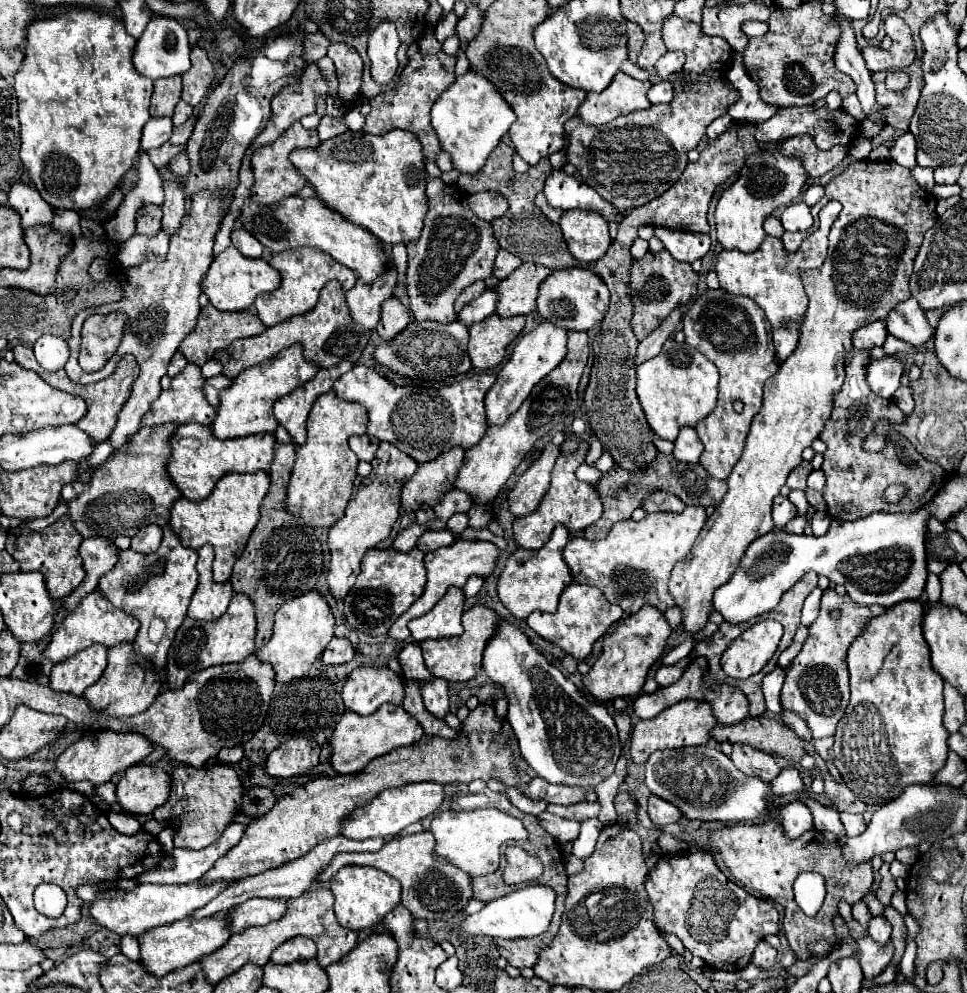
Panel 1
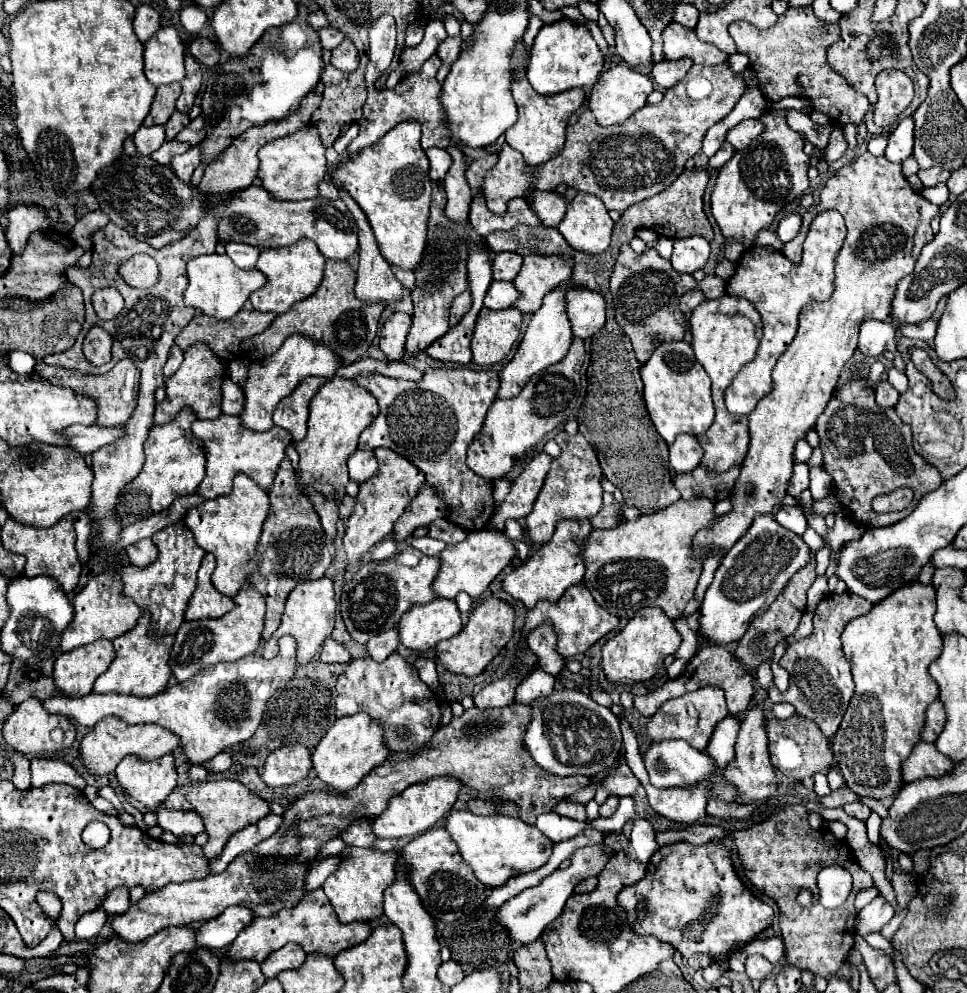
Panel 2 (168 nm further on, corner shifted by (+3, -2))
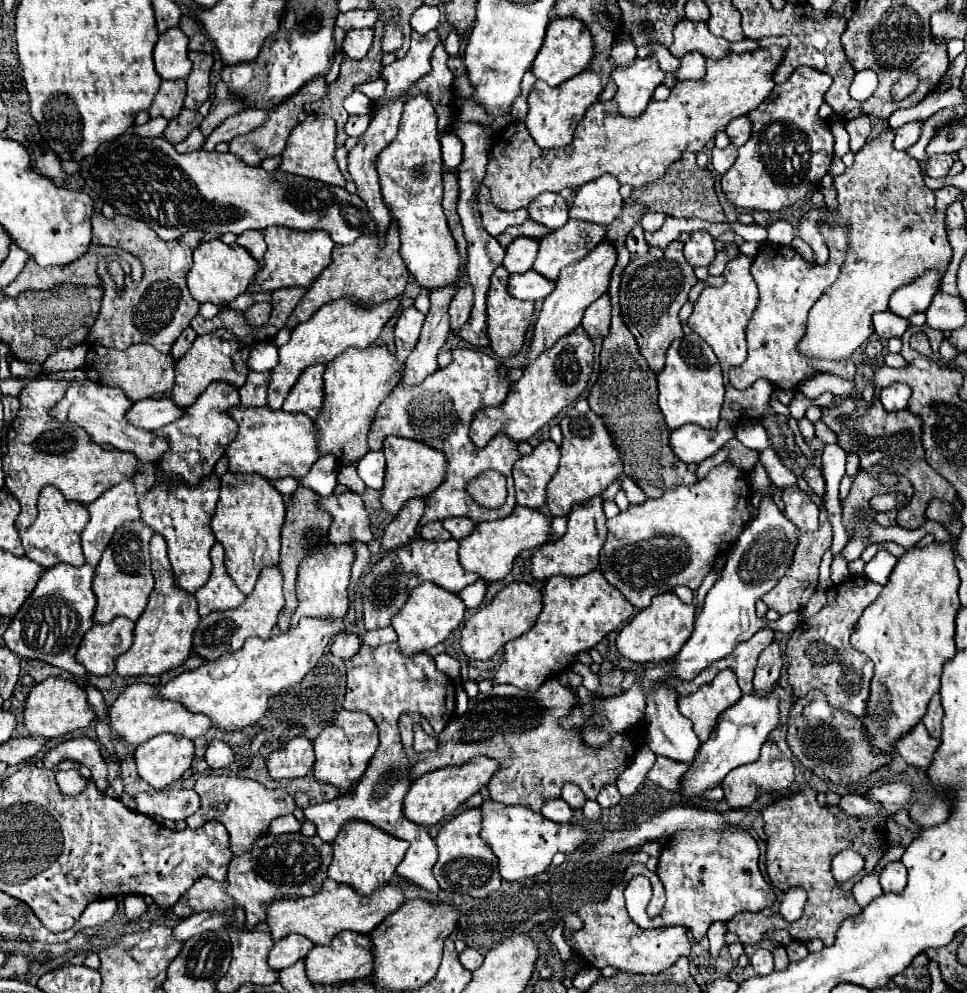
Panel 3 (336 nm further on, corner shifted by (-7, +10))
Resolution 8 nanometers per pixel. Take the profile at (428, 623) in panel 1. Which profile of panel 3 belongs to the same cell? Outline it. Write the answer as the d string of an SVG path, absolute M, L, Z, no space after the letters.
M430 582L420 584L410 592L410 598L406 600L404 608L392 620L392 628L398 634L400 650L404 654L414 654L440 644L454 628L460 626L460 622L464 620L464 612L466 612L466 606L458 594L446 592L444 588L438 588L436 584L430 584Z

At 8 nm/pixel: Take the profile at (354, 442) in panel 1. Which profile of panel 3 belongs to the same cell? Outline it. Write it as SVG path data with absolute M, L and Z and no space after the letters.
M368 452L360 462L358 462L358 476L364 480L364 484L372 490L380 490L384 484L384 452Z

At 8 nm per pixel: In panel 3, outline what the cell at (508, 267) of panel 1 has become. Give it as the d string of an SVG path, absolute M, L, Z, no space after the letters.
M518 238L506 248L504 268L508 272L526 272L532 268L538 252L538 240L534 238Z

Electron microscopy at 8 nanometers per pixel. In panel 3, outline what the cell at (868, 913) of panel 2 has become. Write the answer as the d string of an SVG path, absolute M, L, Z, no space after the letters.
M902 862L886 864L884 872L880 874L880 884L884 892L902 892L906 888L906 868Z

